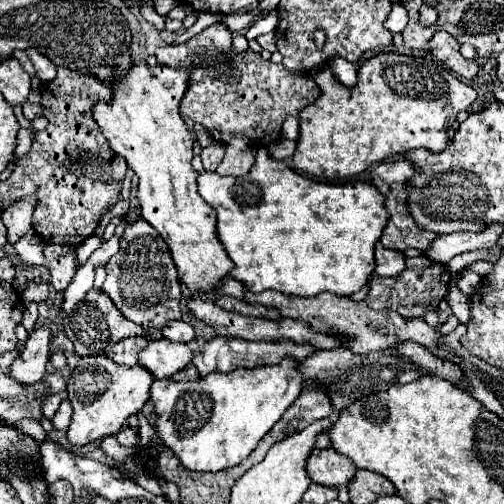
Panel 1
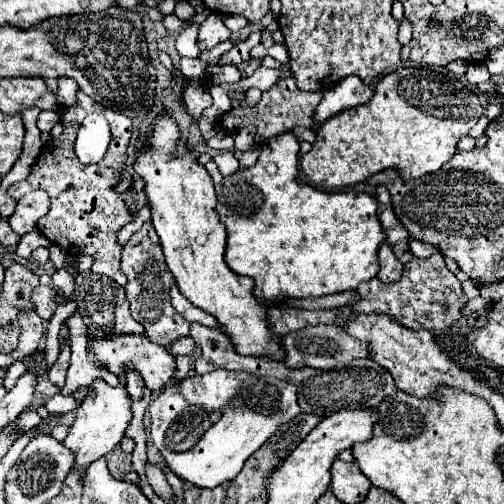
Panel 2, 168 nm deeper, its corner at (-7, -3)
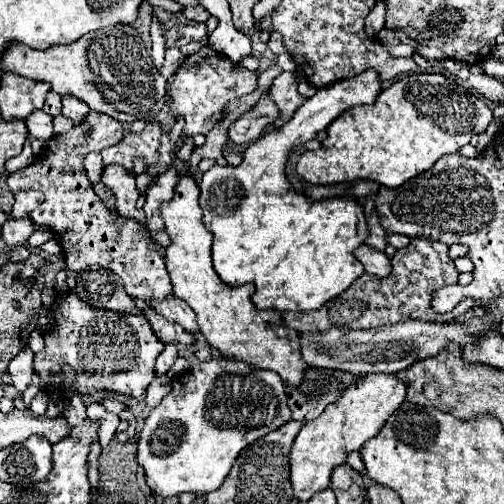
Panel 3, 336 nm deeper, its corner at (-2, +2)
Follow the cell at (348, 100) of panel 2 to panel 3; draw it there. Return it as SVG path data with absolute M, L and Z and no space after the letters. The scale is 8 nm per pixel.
M368 69L366 73L360 73L346 81L336 81L334 85L322 87L316 91L312 99L308 99L294 113L294 117L282 129L272 131L262 139L250 143L238 167L214 165L210 171L202 175L198 183L200 187L198 203L202 207L202 223L214 237L214 245L212 245L214 271L230 287L254 283L256 291L252 295L252 303L258 309L274 309L282 313L314 311L322 307L326 301L346 291L364 273L362 263L354 257L354 249L362 245L366 239L366 217L362 205L350 201L348 197L310 201L310 197L292 189L292 185L284 175L284 167L288 161L290 147L314 139L340 113L356 105L374 105L380 91L382 91L382 81L378 71L374 69Z

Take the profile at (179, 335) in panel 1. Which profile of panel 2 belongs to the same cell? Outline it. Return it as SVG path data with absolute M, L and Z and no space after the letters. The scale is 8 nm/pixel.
M183 336L171 344L171 354L187 354L191 356L195 350L195 340L189 336Z

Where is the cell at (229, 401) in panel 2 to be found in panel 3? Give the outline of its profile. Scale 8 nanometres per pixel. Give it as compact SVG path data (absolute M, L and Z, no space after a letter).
M212 359L180 373L172 381L170 393L162 399L158 407L150 411L142 431L138 433L136 461L144 469L146 485L152 491L152 495L166 499L180 493L202 495L216 491L244 447L292 419L286 401L288 397L278 373L250 369L242 361Z

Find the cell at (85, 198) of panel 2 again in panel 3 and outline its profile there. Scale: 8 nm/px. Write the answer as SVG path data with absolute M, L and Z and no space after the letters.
M90 111L84 127L74 127L66 135L54 135L44 155L8 177L8 187L14 193L20 189L40 189L46 195L46 201L29 217L36 225L54 229L52 233L60 241L66 267L70 271L84 271L86 267L100 265L122 277L130 297L166 297L166 293L172 293L172 283L164 267L164 259L154 253L160 245L156 245L134 219L124 219L112 213L98 199L82 165L86 153L112 147L122 137L124 129L120 121L104 113Z

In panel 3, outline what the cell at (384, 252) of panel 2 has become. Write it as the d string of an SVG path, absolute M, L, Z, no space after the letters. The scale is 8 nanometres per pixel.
M360 245L358 249L354 249L354 257L364 265L364 271L370 275L386 277L392 271L390 259L382 251L370 249L368 245Z

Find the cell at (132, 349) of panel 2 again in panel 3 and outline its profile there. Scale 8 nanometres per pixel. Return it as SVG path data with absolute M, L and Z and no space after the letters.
M76 289L60 295L52 303L52 329L44 333L44 349L34 355L34 371L42 377L42 383L52 393L62 393L64 375L62 367L70 365L76 373L72 387L80 397L96 391L114 391L128 397L144 395L152 383L154 361L164 349L164 343L152 331L150 321L144 315L114 313L106 309L94 309L84 303Z

